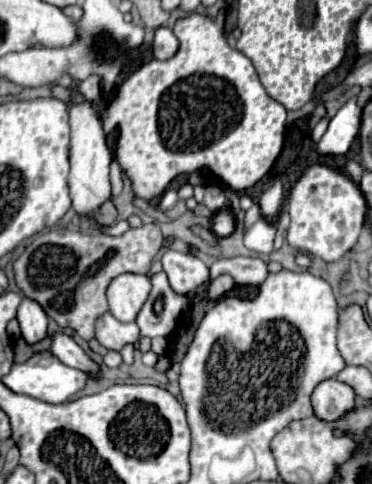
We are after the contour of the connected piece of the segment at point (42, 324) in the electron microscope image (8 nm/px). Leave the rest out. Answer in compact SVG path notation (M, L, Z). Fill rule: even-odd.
M23 299L17 311L17 321L21 325L21 337L29 343L35 345L41 339L47 337L47 315L45 311L31 299Z

